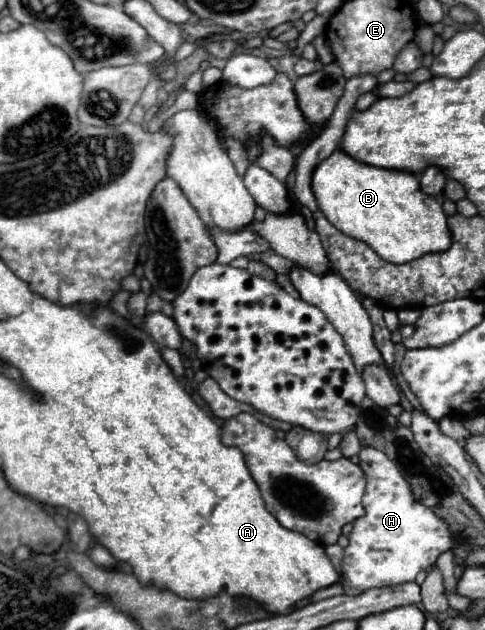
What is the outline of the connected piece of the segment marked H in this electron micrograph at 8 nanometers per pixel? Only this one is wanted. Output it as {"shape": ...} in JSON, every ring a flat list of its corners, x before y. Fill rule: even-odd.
{"shape":[[368,446,360,450,358,458,368,480,362,498,366,512,352,522,348,546,344,548,342,586,346,594,414,582,418,572,428,570,442,552,456,546,448,524,442,522,430,508,414,500,408,482,404,482,398,466,384,452]]}

